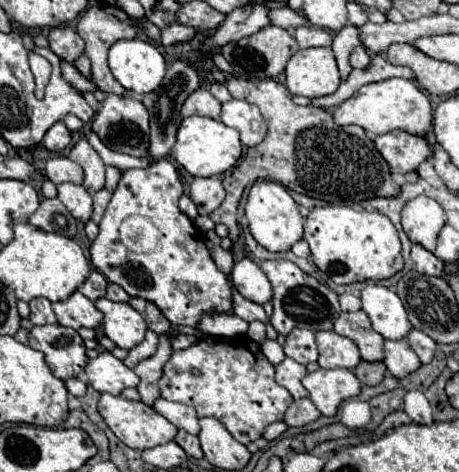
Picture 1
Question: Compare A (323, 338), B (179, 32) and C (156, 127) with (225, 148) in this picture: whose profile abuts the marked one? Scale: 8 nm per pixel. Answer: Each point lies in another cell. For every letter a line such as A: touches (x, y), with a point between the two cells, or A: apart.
A: apart
B: apart
C: touches (176, 137)

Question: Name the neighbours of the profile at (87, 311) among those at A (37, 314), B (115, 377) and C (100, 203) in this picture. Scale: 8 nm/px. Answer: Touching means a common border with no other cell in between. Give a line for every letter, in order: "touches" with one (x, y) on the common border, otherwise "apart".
A: touches (53, 312)
B: apart
C: apart

